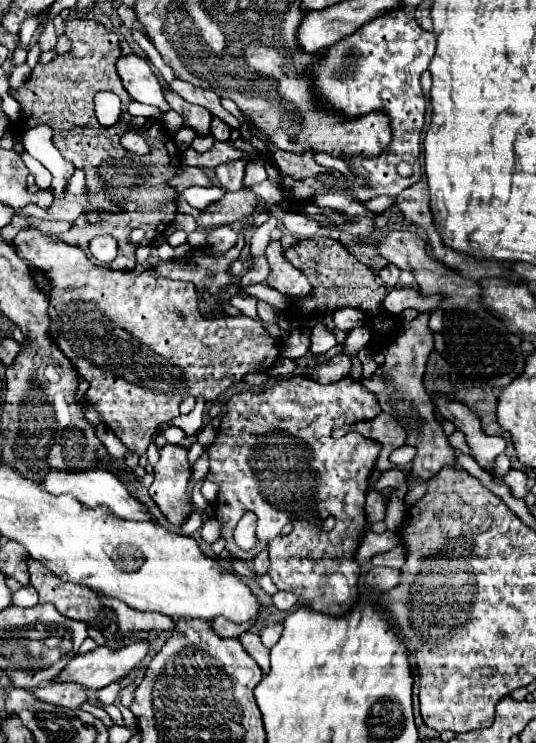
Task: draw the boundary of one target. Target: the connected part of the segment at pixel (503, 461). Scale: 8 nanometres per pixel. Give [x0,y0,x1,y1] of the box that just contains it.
[490,454,510,478]

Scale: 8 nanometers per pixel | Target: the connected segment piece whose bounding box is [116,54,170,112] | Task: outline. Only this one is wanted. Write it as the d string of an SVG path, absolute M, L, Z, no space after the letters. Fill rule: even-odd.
M136 54L122 56L116 62L116 70L118 70L118 76L122 78L124 88L136 102L158 106L162 112L170 110L162 94L162 84L156 80L150 64L144 58Z

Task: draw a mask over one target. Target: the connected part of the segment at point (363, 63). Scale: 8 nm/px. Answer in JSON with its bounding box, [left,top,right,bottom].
[316,8,436,202]

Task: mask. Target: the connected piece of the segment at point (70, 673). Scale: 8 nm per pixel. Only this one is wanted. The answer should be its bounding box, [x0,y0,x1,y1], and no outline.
[60,638,150,690]

